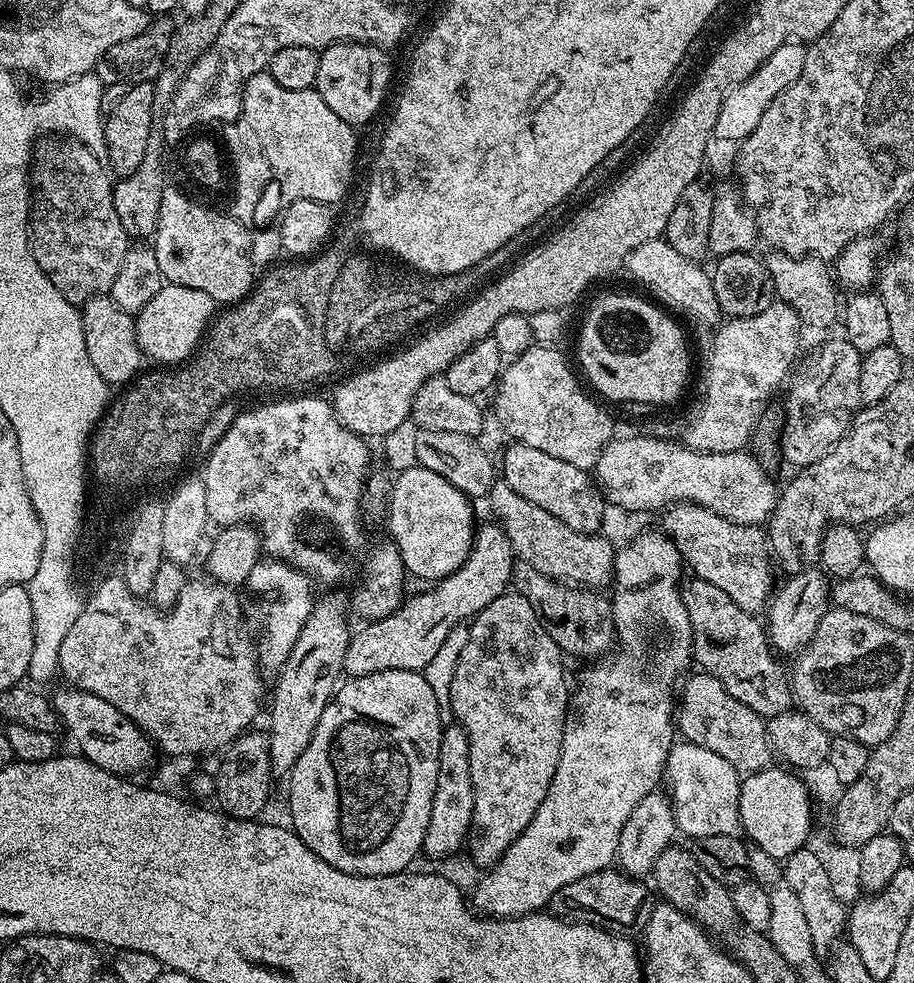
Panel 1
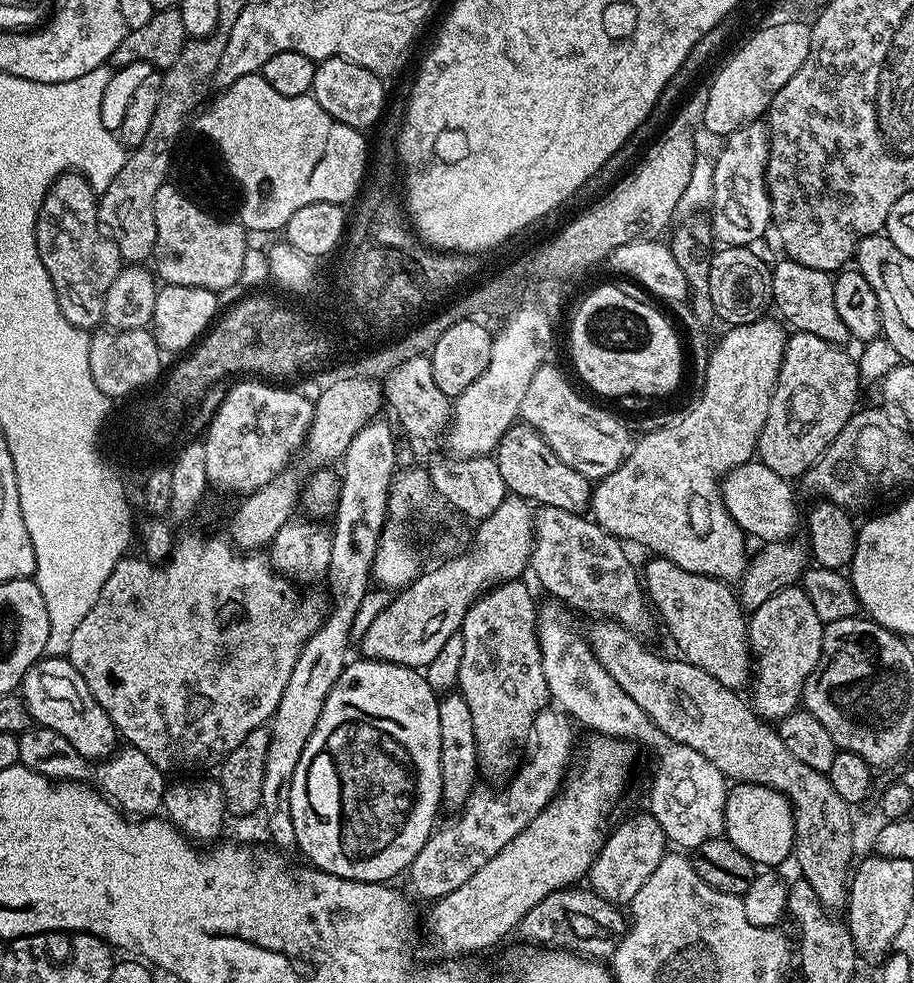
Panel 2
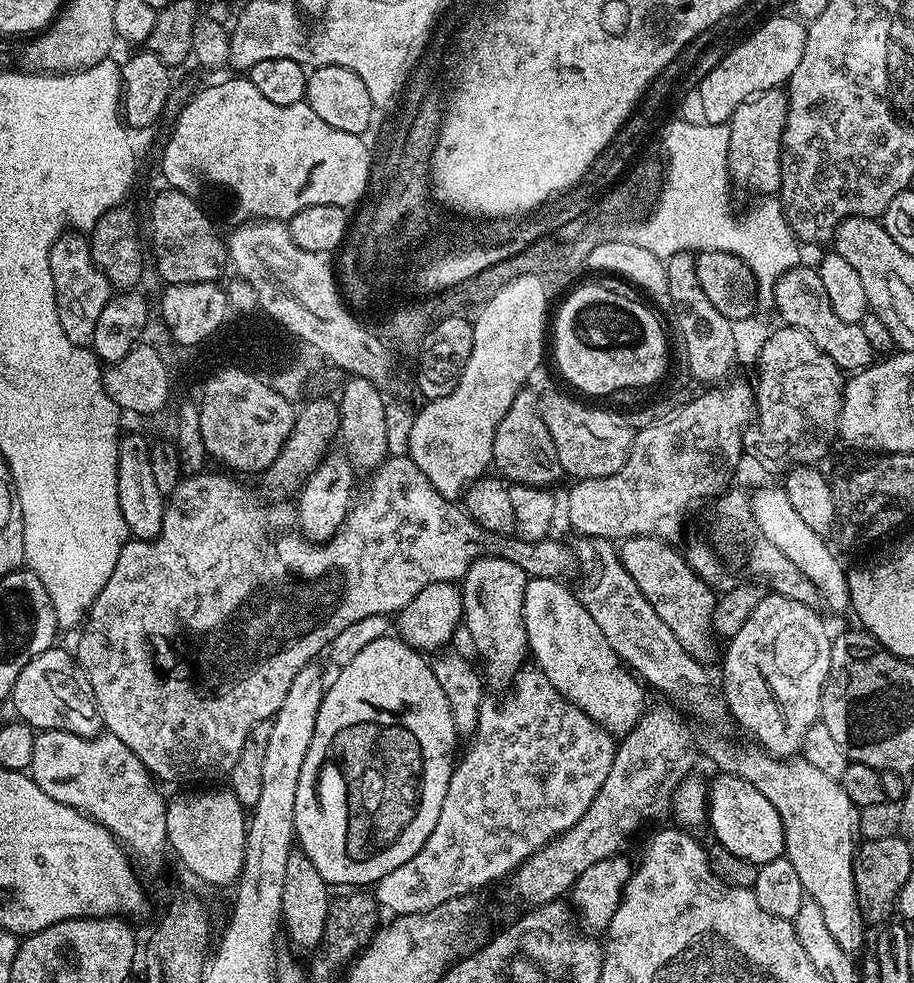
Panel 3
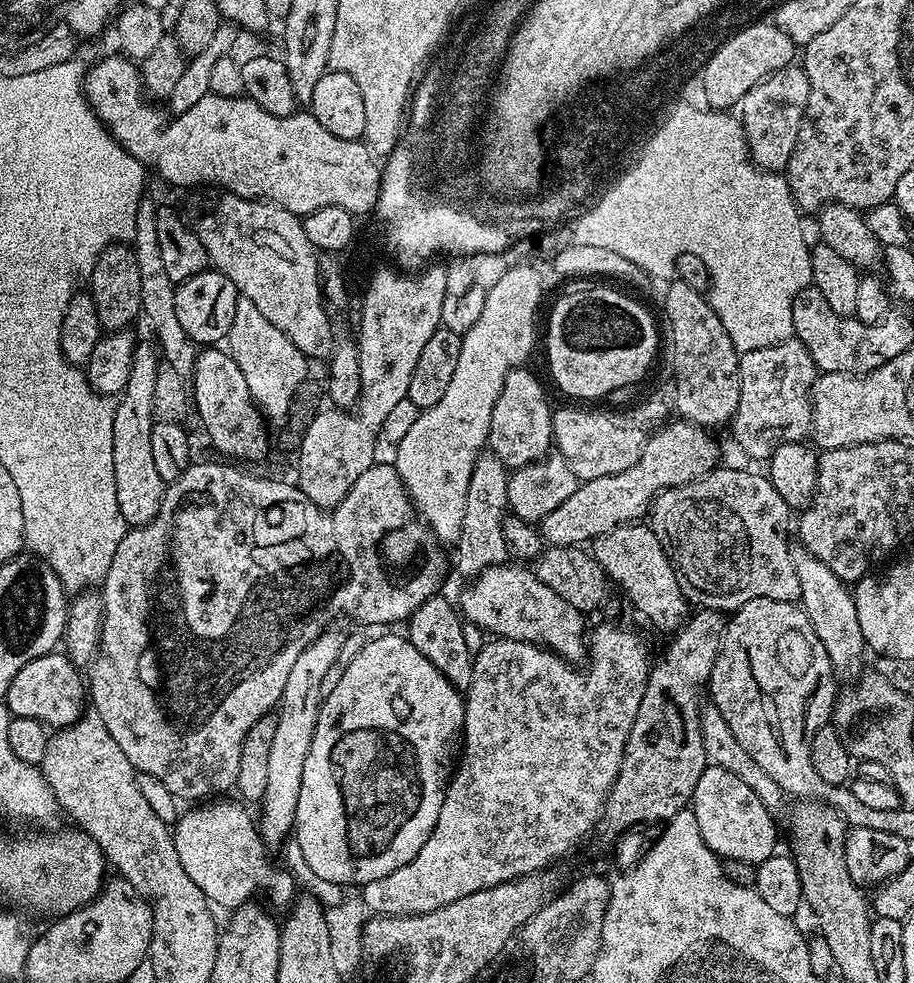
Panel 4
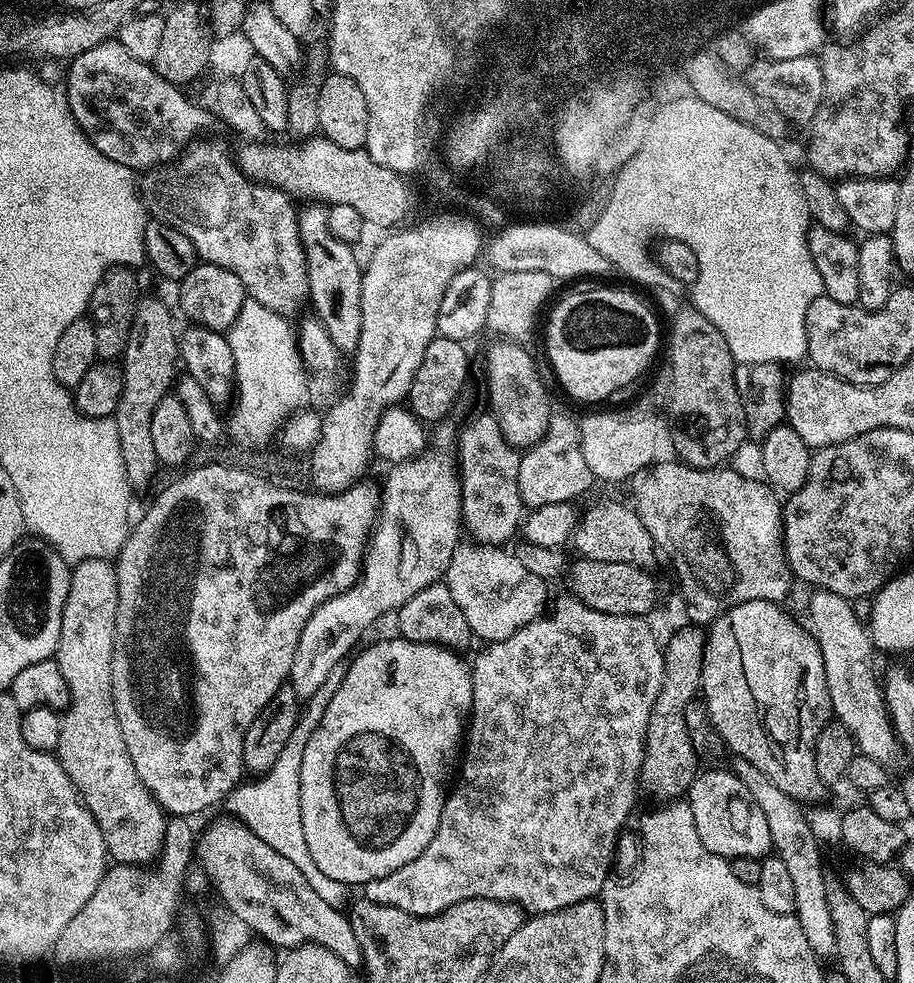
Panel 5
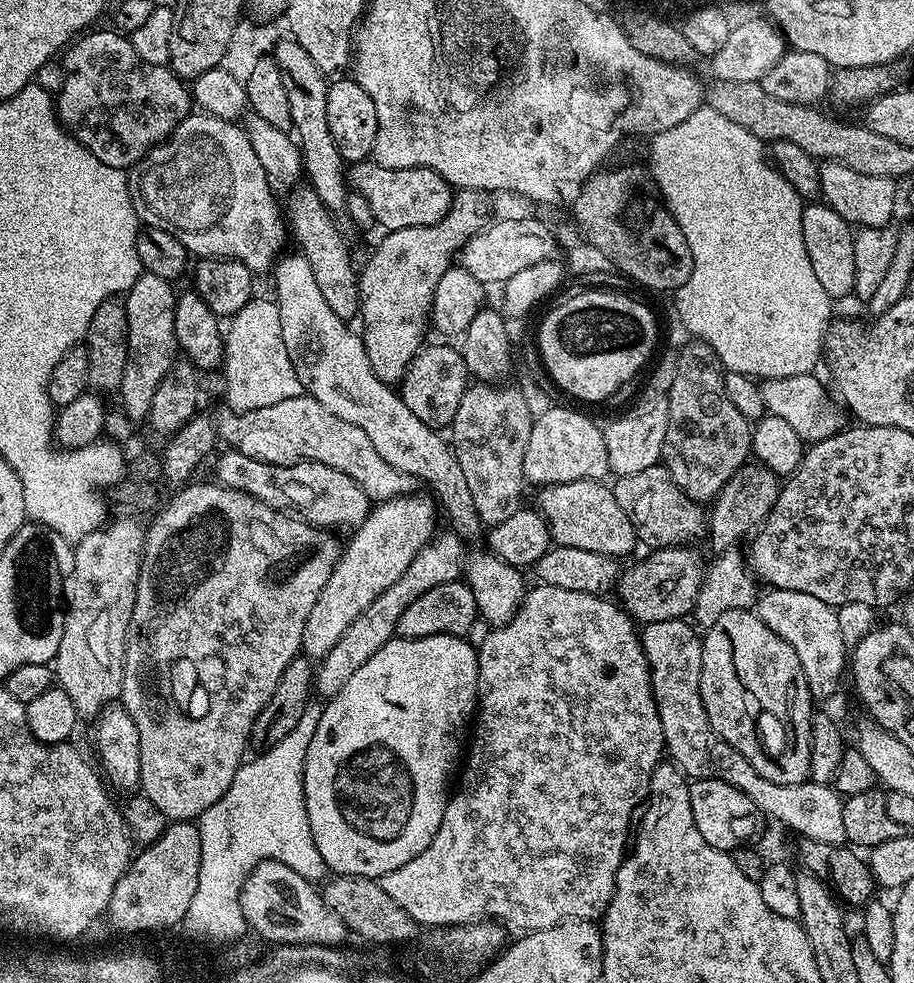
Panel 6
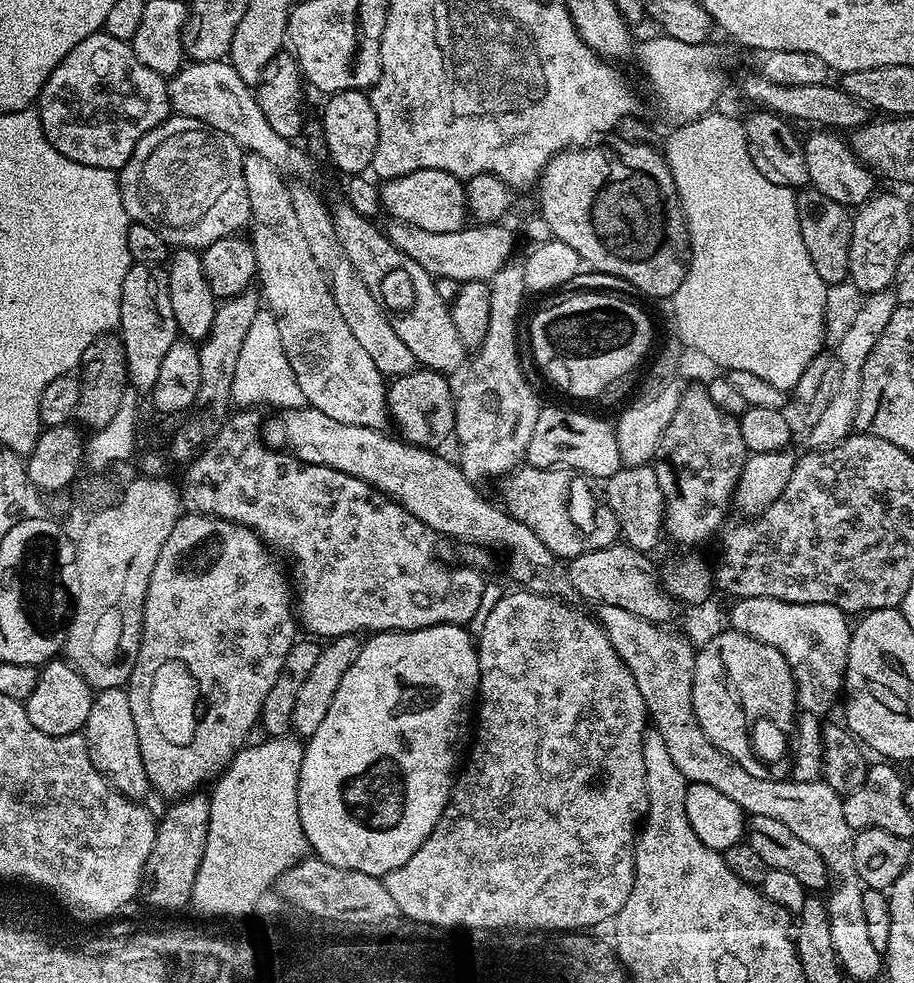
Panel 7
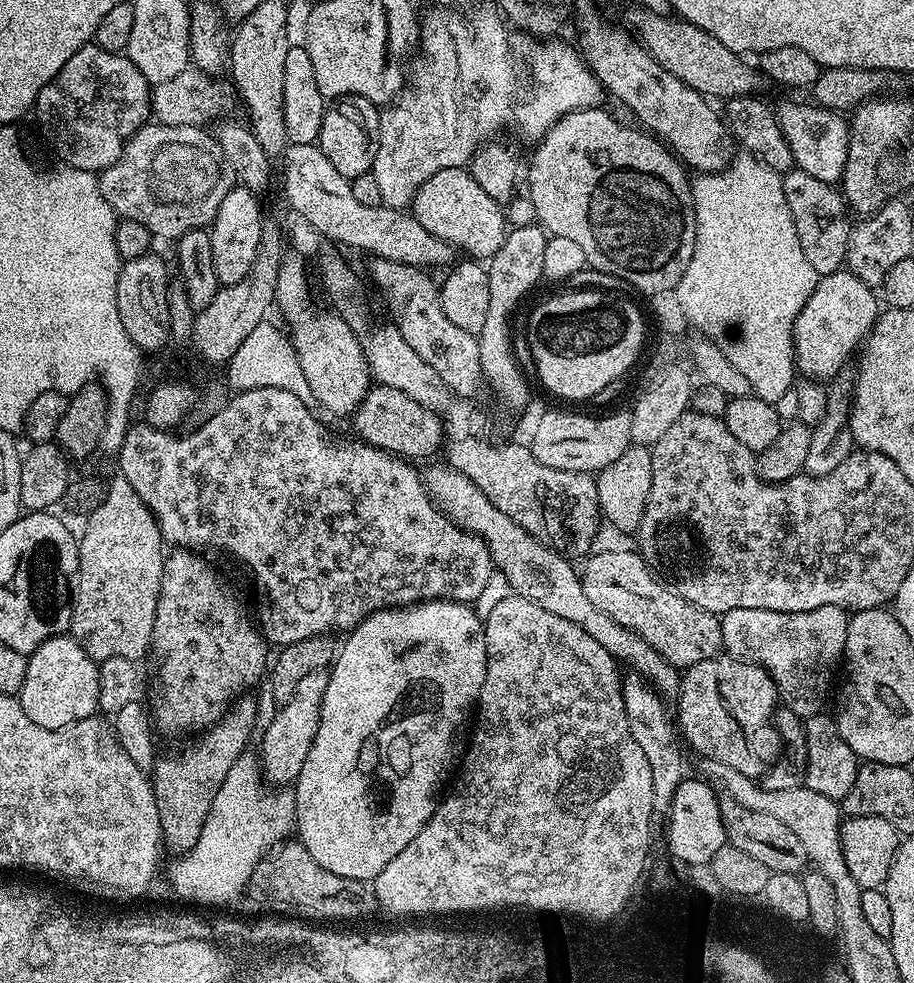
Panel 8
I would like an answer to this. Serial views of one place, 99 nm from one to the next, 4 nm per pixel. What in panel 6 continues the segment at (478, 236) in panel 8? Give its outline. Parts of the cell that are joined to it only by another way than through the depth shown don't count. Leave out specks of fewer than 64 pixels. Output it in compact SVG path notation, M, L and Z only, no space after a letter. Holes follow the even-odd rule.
M366 159L353 163L346 176L354 191L370 202L377 225L390 232L410 226L434 226L452 205L452 185L429 168L387 168Z

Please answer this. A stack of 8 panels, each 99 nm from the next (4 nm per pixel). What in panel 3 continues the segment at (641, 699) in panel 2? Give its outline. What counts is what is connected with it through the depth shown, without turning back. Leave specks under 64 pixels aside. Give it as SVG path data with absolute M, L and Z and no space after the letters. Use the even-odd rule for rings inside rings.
M712 740L708 744L708 756L712 759L713 766L720 768L716 770L725 776L737 776L750 782L754 790L758 790L758 794L763 794L770 801L770 806L778 810L784 831L784 855L788 857L790 866L794 866L798 878L802 878L805 897L818 902L818 907L822 909L822 919L840 949L846 953L855 954L864 944L864 928L866 929L864 915L858 906L858 894L854 890L852 869L858 847L856 831L860 828L861 813L856 804L850 802L846 790L842 790L840 781L820 773L803 758L772 756L755 742L748 742L748 745L743 748L732 740Z

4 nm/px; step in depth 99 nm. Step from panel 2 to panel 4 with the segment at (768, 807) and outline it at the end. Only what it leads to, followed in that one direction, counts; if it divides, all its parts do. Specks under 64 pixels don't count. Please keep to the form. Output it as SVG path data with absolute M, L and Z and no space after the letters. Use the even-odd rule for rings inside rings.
M709 764L702 778L698 778L698 786L694 786L690 807L698 822L702 842L710 846L715 856L758 865L777 851L773 813L768 812L766 806L762 806L762 798L758 798L742 778L730 774L730 770Z

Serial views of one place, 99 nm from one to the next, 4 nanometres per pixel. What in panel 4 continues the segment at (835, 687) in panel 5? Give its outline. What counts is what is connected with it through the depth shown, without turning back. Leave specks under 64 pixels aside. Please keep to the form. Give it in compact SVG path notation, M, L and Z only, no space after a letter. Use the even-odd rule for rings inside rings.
M804 547L792 548L792 561L794 570L798 570L799 603L810 618L810 626L814 626L814 634L818 634L822 646L826 646L826 654L830 654L830 662L837 677L844 682L859 677L866 645L862 638L862 626L858 626L855 595L849 585L838 579L830 566L826 566L826 562L818 562L818 558L814 558L814 554L810 554Z

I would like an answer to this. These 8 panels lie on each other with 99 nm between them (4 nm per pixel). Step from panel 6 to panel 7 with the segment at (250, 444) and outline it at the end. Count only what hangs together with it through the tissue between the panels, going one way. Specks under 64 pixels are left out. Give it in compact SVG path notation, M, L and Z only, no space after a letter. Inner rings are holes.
M305 406L303 408L285 408L272 414L272 417L265 419L262 424L262 440L268 447L277 450L283 450L293 456L298 457L304 464L317 464L318 466L326 466L330 470L342 470L342 474L350 474L354 478L358 478L362 482L366 482L372 488L376 488L379 492L384 493L385 496L392 497L393 500L404 507L410 514L414 514L414 518L418 518L421 522L431 528L433 532L439 534L441 537L454 536L456 539L468 540L469 545L483 546L489 550L495 550L495 548L505 548L508 551L508 572L517 580L517 585L523 586L527 591L537 592L543 596L555 596L557 598L568 598L573 595L572 583L568 577L568 569L563 563L547 548L543 542L538 538L538 534L534 534L534 530L530 530L530 526L526 526L522 522L518 522L514 517L509 516L507 511L499 503L491 504L482 493L479 492L477 485L473 481L467 480L464 476L464 471L459 466L459 463L447 460L444 456L439 456L439 451L430 448L419 448L417 444L410 444L403 438L397 438L397 440L391 440L387 436L387 431L378 428L367 428L366 426L350 426L350 422L337 422L336 419L328 417L326 414L322 414L322 410L311 406Z

